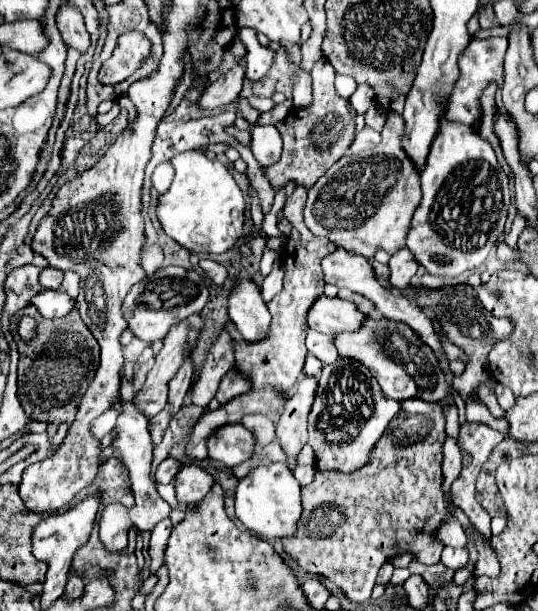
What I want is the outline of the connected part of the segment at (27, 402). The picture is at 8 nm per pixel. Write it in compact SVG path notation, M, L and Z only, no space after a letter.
M77 309L63 319L39 321L39 335L29 343L31 353L19 353L19 379L17 397L29 419L47 423L71 423L75 419L77 403L91 383L97 361L99 345Z

